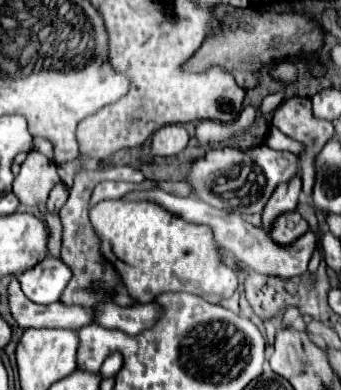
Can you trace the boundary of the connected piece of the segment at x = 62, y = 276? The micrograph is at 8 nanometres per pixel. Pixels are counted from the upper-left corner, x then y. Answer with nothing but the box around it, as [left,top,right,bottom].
[17,257,71,305]

